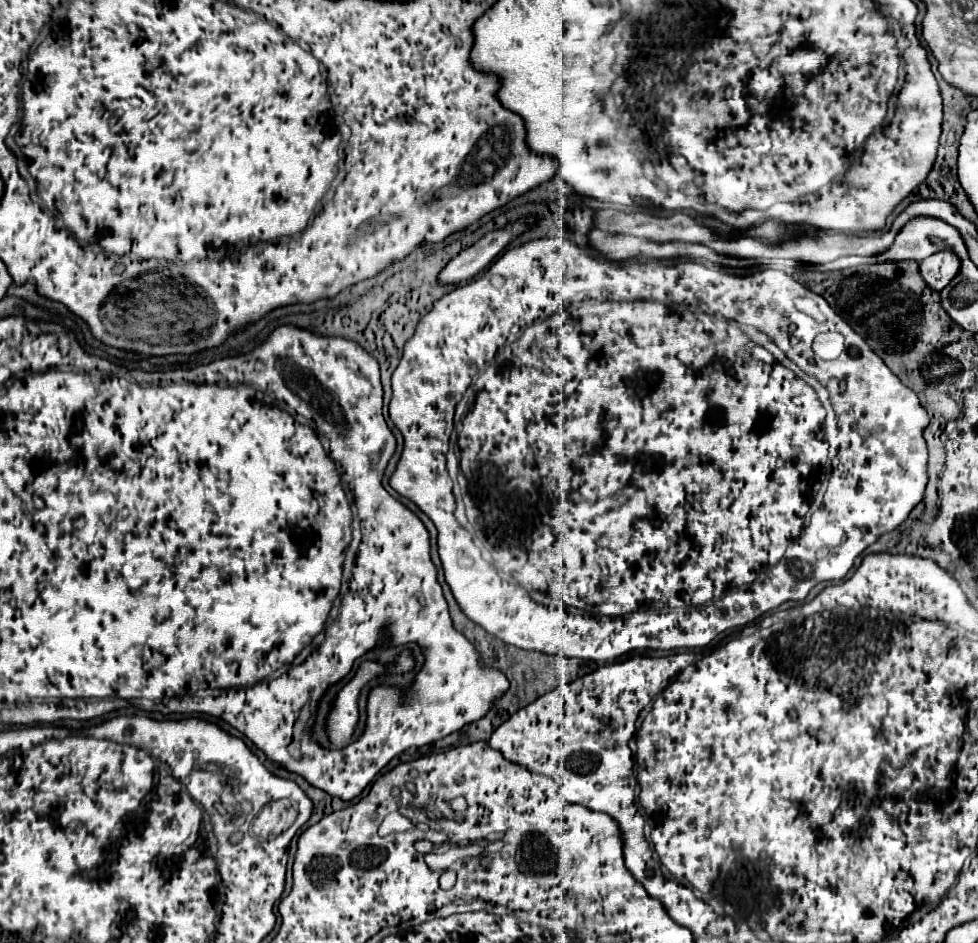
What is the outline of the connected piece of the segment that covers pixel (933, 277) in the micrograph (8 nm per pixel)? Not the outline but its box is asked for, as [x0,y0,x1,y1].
[920,252,958,290]

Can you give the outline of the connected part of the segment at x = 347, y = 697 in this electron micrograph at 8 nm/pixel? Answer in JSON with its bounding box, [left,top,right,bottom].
[328,662,384,748]

